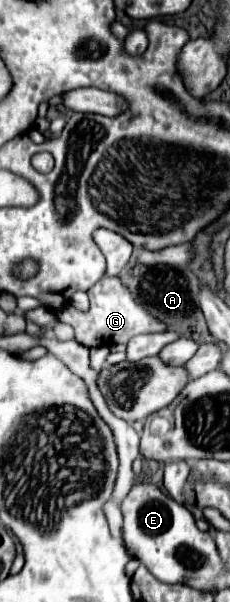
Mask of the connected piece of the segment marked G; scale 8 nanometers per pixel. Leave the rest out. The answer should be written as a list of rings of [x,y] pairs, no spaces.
[[[103,277],[87,291],[87,295],[91,301],[91,309],[87,313],[81,313],[71,305],[57,311],[59,321],[71,325],[75,329],[75,341],[85,347],[109,347],[113,343],[127,343],[135,335],[157,333],[165,329],[165,325],[159,319],[151,317],[147,309],[129,293],[129,289],[117,277]]]

